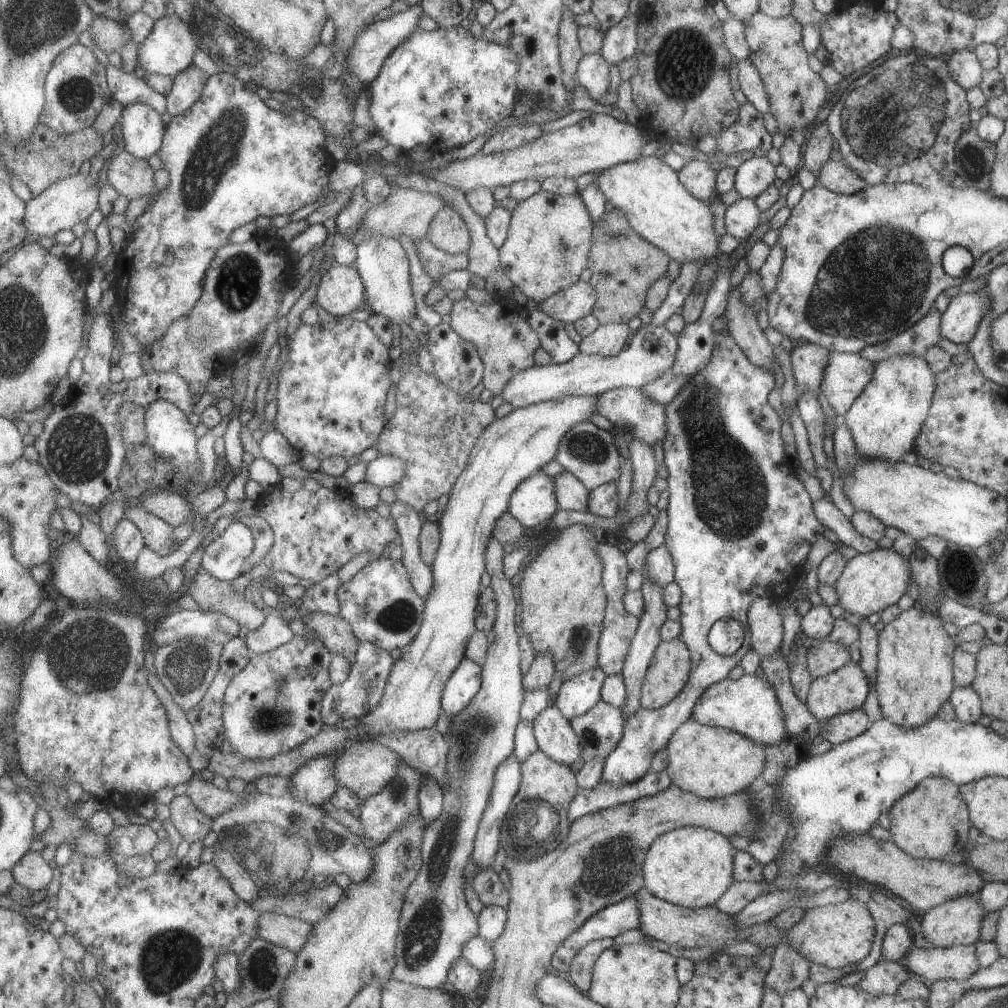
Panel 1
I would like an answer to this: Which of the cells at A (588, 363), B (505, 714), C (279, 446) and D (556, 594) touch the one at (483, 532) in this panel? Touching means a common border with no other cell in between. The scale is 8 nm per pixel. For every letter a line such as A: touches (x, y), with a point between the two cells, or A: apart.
A: touches (556, 399)
B: touches (483, 555)
C: apart
D: apart

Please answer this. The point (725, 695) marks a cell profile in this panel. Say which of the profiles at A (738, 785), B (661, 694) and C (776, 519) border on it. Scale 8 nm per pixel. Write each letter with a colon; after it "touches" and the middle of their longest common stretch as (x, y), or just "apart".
A: touches (727, 729)
B: apart
C: touches (702, 692)

